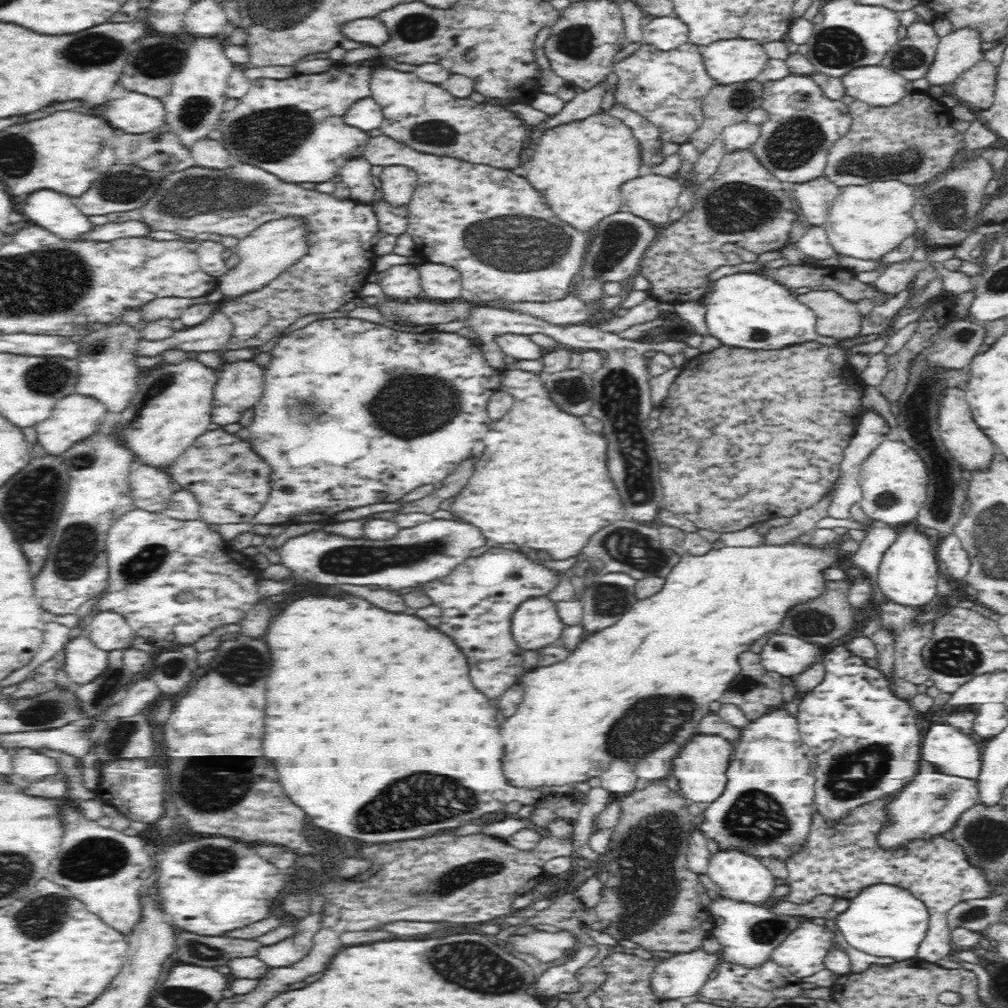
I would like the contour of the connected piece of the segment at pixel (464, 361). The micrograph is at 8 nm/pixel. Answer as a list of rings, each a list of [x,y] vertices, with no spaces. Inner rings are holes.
[[[334,317],[327,319],[318,319],[317,321],[311,322],[309,325],[306,325],[303,328],[291,331],[287,335],[280,338],[278,343],[271,349],[270,356],[272,360],[265,367],[264,371],[264,386],[263,386],[263,396],[260,398],[260,401],[255,405],[254,411],[248,416],[254,416],[252,424],[246,424],[248,430],[252,432],[249,436],[249,441],[251,446],[254,447],[255,451],[272,466],[272,490],[270,496],[268,497],[268,502],[264,504],[263,509],[260,510],[254,518],[252,518],[251,523],[254,524],[292,524],[300,522],[323,522],[323,523],[332,523],[332,520],[342,512],[347,512],[347,510],[352,509],[362,509],[365,506],[380,504],[380,503],[393,503],[396,500],[400,500],[402,496],[410,494],[414,488],[420,488],[420,486],[426,486],[426,484],[436,484],[436,482],[442,482],[448,474],[452,474],[459,466],[463,460],[467,460],[470,456],[470,450],[476,446],[476,442],[480,442],[480,438],[484,438],[484,434],[488,434],[488,424],[490,424],[490,418],[488,415],[488,402],[491,402],[491,399],[495,397],[496,391],[500,391],[500,375],[502,367],[495,369],[493,366],[488,364],[488,361],[484,358],[482,348],[479,344],[472,339],[463,337],[458,333],[443,333],[436,331],[433,333],[411,333],[406,331],[399,331],[392,329],[391,327],[386,327],[385,325],[372,323],[370,321],[365,321],[362,319],[354,317]]]

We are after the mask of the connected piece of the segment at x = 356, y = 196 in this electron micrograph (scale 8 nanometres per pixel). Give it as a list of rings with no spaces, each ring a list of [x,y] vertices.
[[[362,156],[348,159],[338,174],[341,181],[350,188],[349,198],[355,204],[369,205],[373,202],[378,185],[370,169],[371,164]]]

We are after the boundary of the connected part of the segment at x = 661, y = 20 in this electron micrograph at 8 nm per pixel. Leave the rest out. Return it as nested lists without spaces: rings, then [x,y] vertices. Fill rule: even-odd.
[[[653,17],[643,26],[643,43],[668,52],[689,42],[688,26],[678,17]]]

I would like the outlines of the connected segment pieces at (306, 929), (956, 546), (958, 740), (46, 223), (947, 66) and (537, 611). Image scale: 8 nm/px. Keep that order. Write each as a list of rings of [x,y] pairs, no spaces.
[[[320,913],[309,914],[299,920],[297,935],[272,946],[263,946],[258,958],[272,968],[287,967],[302,960],[313,946],[313,936],[320,928]]]
[[[956,536],[944,538],[936,547],[936,555],[941,570],[952,578],[962,580],[968,574],[971,559]]]
[[[937,723],[928,728],[928,732],[926,732],[926,736],[924,736],[924,740],[921,742],[920,761],[924,760],[929,762],[930,765],[934,765],[937,770],[942,772],[942,774],[953,774],[957,777],[975,780],[976,776],[980,774],[981,745],[976,745],[977,743],[981,743],[981,741],[974,741],[972,737],[960,732],[958,729],[947,725],[946,723]]]
[[[44,189],[24,200],[22,212],[30,222],[42,226],[58,238],[78,241],[94,232],[95,226],[75,203],[76,200],[68,195]]]
[[[960,29],[943,36],[938,42],[935,58],[926,72],[932,86],[948,89],[960,76],[984,58],[980,36],[974,29]]]
[[[546,596],[526,598],[511,616],[511,638],[524,651],[558,643],[565,628],[560,617],[556,616],[556,603]]]

